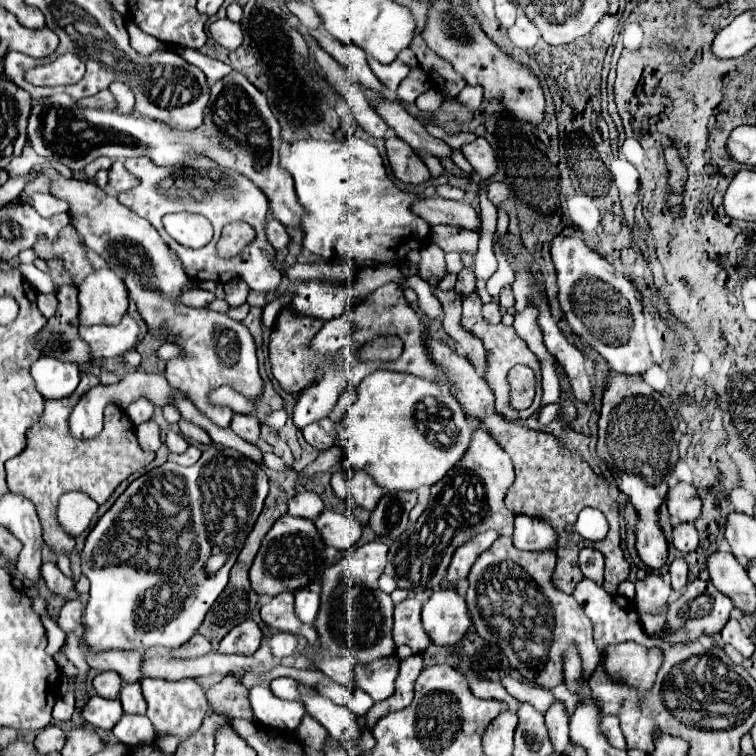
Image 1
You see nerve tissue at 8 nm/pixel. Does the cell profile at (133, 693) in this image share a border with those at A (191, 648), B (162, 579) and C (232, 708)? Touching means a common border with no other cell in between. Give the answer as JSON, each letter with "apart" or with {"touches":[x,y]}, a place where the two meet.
{"A":"apart","B":"apart","C":"apart"}

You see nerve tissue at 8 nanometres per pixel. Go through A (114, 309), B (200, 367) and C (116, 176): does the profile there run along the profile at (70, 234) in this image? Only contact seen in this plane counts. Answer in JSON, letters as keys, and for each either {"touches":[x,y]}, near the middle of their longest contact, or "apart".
{"A":{"touches":[86,276]},"B":{"touches":[80,236]},"C":"apart"}

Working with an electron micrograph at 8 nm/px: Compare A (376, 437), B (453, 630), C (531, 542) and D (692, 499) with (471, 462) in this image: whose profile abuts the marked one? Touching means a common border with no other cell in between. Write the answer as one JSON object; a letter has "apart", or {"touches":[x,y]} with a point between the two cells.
{"A":{"touches":[458,459]},"B":{"touches":[436,589]},"C":{"touches":[513,525]},"D":"apart"}

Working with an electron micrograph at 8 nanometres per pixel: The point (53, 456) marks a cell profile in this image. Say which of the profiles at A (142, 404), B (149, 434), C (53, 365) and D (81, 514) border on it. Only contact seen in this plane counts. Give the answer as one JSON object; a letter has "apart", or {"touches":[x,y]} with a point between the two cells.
{"A":{"touches":[129,418]},"B":{"touches":[139,444]},"C":{"touches":[70,393]},"D":{"touches":[57,508]}}

